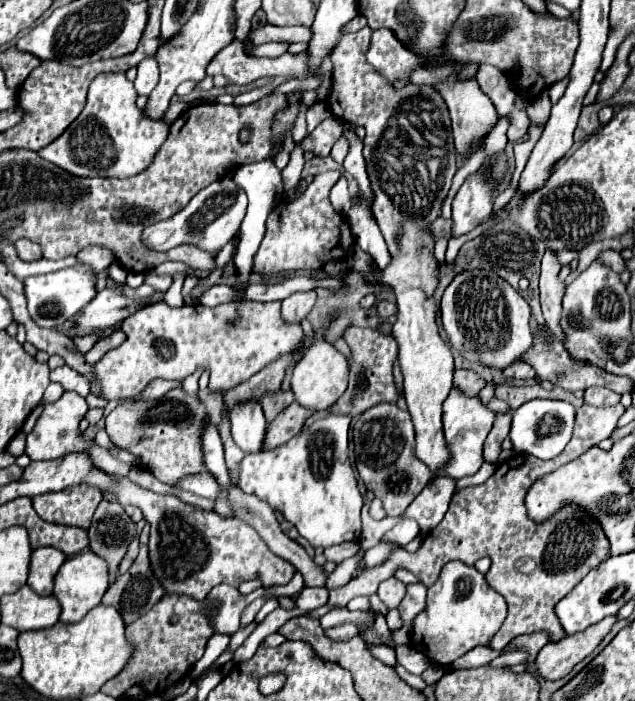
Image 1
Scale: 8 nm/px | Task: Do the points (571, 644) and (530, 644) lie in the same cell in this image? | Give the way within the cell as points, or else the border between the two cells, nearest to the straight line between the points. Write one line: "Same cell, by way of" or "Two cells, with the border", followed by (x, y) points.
Two cells, with the border (531, 669), (542, 647), (549, 642)

